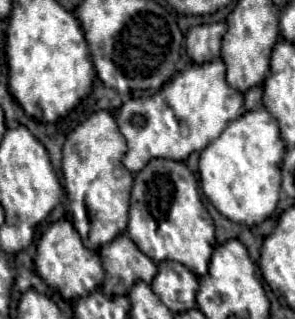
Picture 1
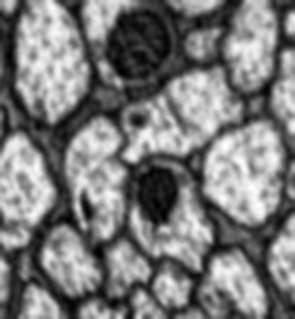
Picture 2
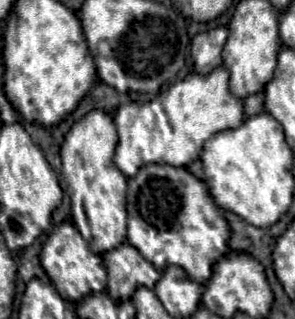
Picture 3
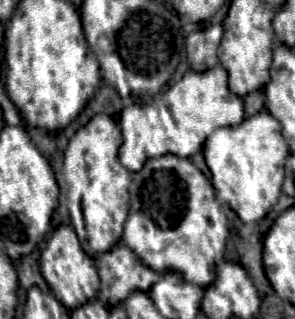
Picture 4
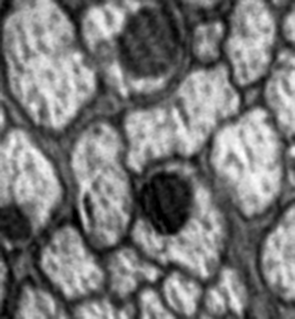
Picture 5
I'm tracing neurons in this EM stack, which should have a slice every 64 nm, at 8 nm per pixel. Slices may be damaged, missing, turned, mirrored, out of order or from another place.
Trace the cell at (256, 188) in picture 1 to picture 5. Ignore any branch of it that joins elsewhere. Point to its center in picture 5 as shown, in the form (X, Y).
(248, 153)

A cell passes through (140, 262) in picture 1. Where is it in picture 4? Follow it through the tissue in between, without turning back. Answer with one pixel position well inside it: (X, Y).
(121, 273)

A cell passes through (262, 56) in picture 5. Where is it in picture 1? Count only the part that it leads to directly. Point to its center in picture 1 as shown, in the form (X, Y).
(253, 28)

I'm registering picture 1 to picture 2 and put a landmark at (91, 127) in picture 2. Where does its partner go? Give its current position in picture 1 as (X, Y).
(92, 126)

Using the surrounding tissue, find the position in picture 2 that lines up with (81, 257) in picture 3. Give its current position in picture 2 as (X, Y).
(79, 256)

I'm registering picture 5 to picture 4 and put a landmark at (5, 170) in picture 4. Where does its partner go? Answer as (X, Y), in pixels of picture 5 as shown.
(11, 167)

